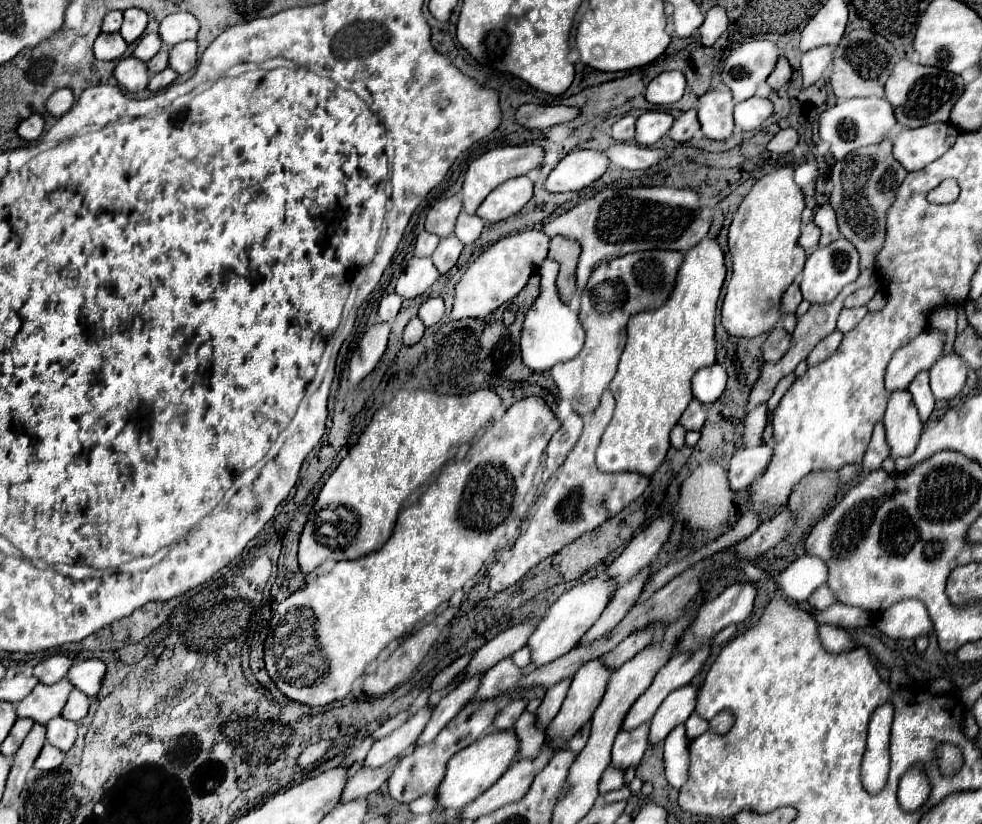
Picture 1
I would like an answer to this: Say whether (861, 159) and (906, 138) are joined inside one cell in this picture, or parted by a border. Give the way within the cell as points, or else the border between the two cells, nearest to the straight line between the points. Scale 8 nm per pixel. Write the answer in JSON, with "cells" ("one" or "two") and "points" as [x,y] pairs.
{"cells":"two","points":[[891,138],[893,157],[896,157],[897,161],[903,166],[903,169],[908,172]]}

